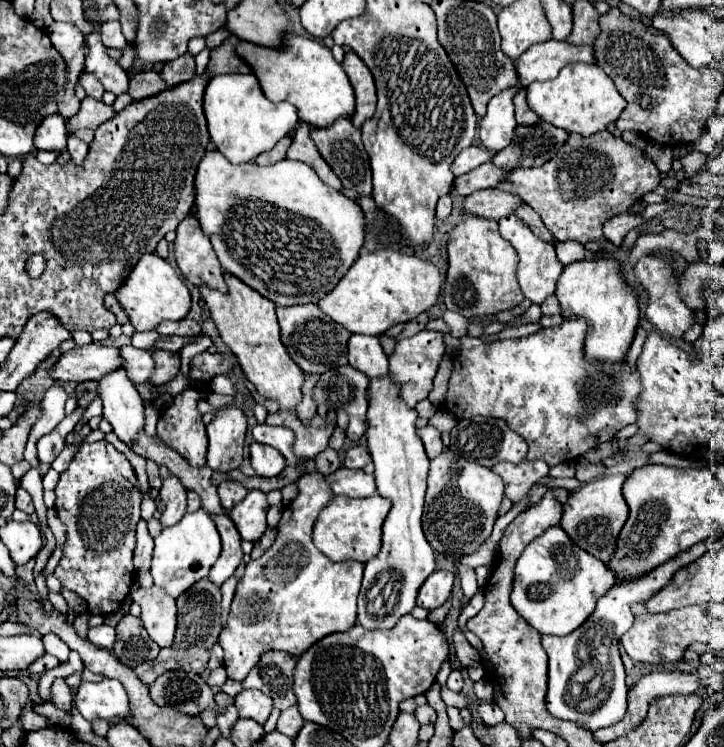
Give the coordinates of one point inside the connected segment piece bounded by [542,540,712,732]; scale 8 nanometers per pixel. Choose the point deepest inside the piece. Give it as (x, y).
(586, 684)

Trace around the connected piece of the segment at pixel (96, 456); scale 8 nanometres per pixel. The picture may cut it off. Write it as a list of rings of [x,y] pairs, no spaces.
[[[82,442],[54,492],[58,518],[68,526],[64,554],[54,574],[64,588],[86,600],[90,614],[108,616],[120,610],[134,582],[132,554],[142,498],[136,472],[110,442]]]

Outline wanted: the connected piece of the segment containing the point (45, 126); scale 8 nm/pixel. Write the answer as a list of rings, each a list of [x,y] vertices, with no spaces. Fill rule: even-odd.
[[[56,114],[56,116],[46,116],[40,122],[40,128],[36,128],[36,148],[38,150],[66,150],[66,120]]]

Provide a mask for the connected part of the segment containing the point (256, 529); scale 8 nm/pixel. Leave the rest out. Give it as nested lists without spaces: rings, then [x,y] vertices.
[[[250,490],[248,496],[228,512],[228,516],[236,524],[242,540],[258,542],[262,538],[262,534],[268,528],[266,526],[268,508],[270,506],[266,502],[266,494],[260,490]]]

